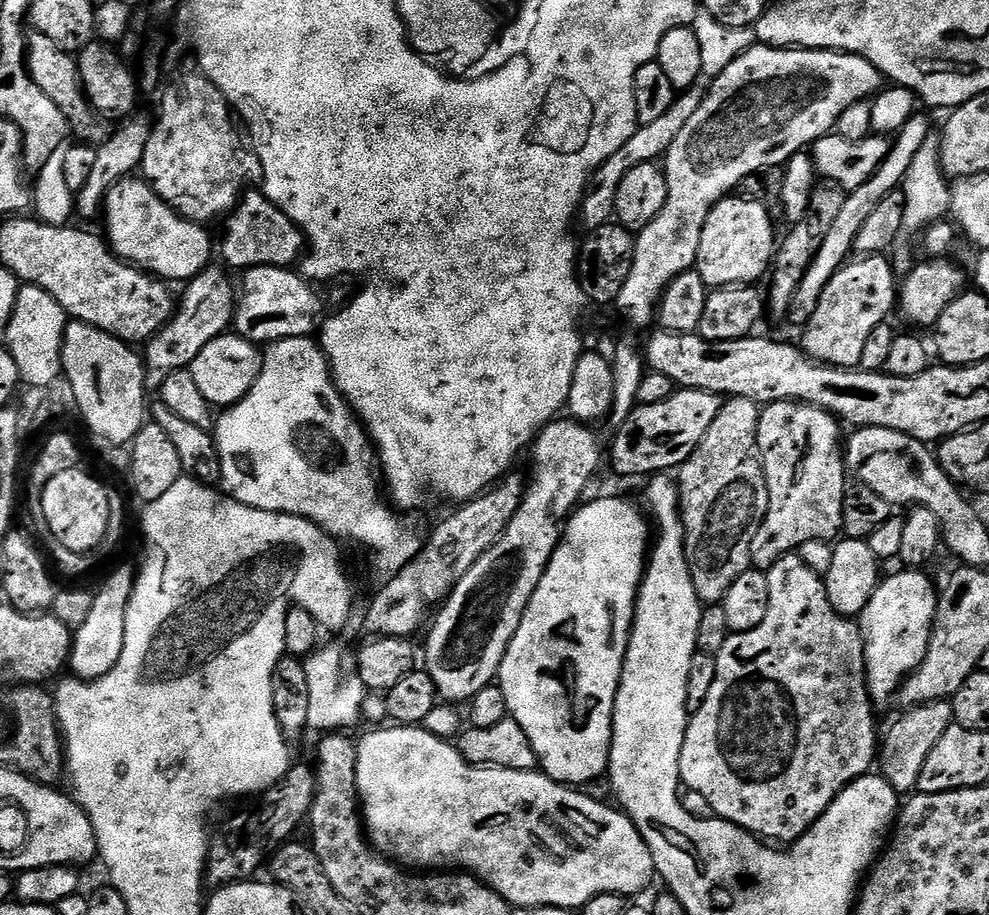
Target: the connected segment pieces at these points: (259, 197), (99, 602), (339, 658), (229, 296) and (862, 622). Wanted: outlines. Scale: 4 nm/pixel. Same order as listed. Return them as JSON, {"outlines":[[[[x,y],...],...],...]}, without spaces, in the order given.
{"outlines":[[[[263,191],[245,192],[223,224],[224,241],[221,244],[219,241],[218,252],[219,255],[220,252],[224,255],[223,263],[229,269],[247,270],[258,266],[287,268],[295,265],[305,255],[306,241],[303,232],[289,216],[282,214],[279,206]]],[[[120,568],[108,576],[108,581],[101,586],[100,592],[94,595],[94,607],[90,610],[90,618],[82,622],[82,626],[75,629],[72,642],[70,668],[81,680],[97,680],[102,678],[118,662],[124,649],[124,635],[126,634],[126,610],[136,586],[137,573],[128,568]]],[[[336,646],[319,647],[305,659],[304,669],[310,685],[310,707],[307,714],[308,727],[319,734],[328,734],[337,730],[352,730],[363,723],[364,700],[367,688],[360,676],[349,667],[344,668],[344,656]]],[[[209,266],[200,271],[199,276],[187,281],[184,301],[178,304],[178,311],[165,324],[164,329],[147,341],[142,352],[144,361],[144,387],[149,393],[159,393],[162,382],[170,374],[191,369],[194,358],[214,338],[225,335],[233,327],[236,319],[238,288],[228,281],[229,269],[224,266]]],[[[900,570],[893,576],[885,575],[874,590],[866,610],[860,613],[858,623],[864,639],[864,661],[868,693],[877,705],[899,693],[904,678],[926,658],[932,637],[932,621],[936,618],[938,588],[924,570]]]]}

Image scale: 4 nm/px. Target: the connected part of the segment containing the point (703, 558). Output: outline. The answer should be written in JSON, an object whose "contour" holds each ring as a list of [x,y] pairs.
{"contour":[[[733,396],[725,399],[720,405],[718,418],[714,418],[714,423],[710,426],[710,430],[706,430],[706,438],[702,438],[698,450],[694,450],[694,454],[690,454],[688,461],[681,464],[678,469],[680,517],[684,523],[686,562],[690,570],[690,578],[694,582],[694,590],[698,594],[700,601],[705,605],[721,603],[726,594],[726,590],[730,590],[730,586],[734,586],[735,580],[750,567],[752,563],[752,559],[750,558],[750,542],[754,542],[754,534],[758,534],[758,530],[766,518],[766,510],[768,509],[768,487],[766,486],[766,478],[764,477],[764,467],[760,465],[760,447],[758,446],[758,426],[760,425],[761,411],[761,405],[750,402],[746,398]]]}

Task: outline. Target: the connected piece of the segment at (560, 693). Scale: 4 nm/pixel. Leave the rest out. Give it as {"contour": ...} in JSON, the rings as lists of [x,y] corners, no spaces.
{"contour":[[[604,496],[601,500],[590,501],[589,504],[581,503],[567,517],[562,528],[560,544],[554,550],[547,570],[542,574],[542,582],[538,582],[538,590],[534,590],[526,606],[522,622],[506,650],[506,658],[502,658],[498,683],[502,694],[506,694],[508,715],[518,722],[518,726],[522,726],[522,730],[526,730],[526,738],[530,738],[530,746],[534,746],[534,754],[544,775],[558,784],[584,786],[580,784],[588,784],[599,776],[603,777],[608,770],[608,755],[612,749],[612,711],[624,673],[624,656],[628,652],[628,638],[632,635],[632,619],[636,617],[636,598],[640,595],[640,581],[644,578],[646,561],[650,555],[650,520],[642,508],[641,512],[638,505],[631,504],[620,496]]]}

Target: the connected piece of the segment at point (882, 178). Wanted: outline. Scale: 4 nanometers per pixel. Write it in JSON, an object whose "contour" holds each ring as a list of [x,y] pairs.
{"contour":[[[914,114],[895,134],[882,166],[878,166],[878,170],[874,170],[874,174],[870,174],[870,178],[866,182],[862,182],[862,186],[858,186],[858,190],[845,195],[842,210],[839,212],[838,218],[834,218],[834,226],[830,226],[830,230],[826,230],[826,239],[822,241],[822,250],[818,250],[814,262],[810,262],[810,266],[792,299],[790,320],[793,320],[797,326],[808,323],[818,306],[818,298],[822,298],[822,290],[826,290],[826,282],[830,282],[830,278],[834,278],[834,274],[839,268],[849,263],[856,246],[858,232],[865,225],[866,218],[870,218],[870,214],[874,214],[874,206],[878,206],[878,202],[882,202],[882,198],[886,198],[903,185],[906,170],[910,170],[910,162],[914,162],[914,154],[918,154],[918,146],[922,146],[922,142],[926,142],[929,134],[930,128],[928,128],[927,118],[920,116],[920,114]]]}

